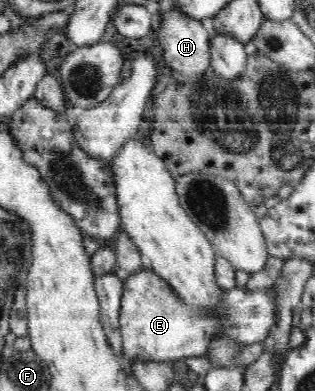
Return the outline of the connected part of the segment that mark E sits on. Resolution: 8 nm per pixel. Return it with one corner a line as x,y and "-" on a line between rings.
147,264
128,278
123,280
121,311
120,311
120,334
124,341
122,359
127,360
129,365
132,361
147,360
160,362
174,362
188,357
207,356
211,351
211,345
217,339
225,339
226,343
233,343
235,347
251,345
251,343
263,342
269,333
270,327
275,323
277,316
277,303
274,300
274,289
255,289
249,291
245,287
235,287
216,295
216,302
210,306
188,305
179,294
159,277
153,268

